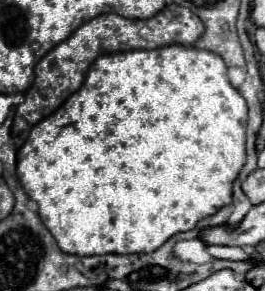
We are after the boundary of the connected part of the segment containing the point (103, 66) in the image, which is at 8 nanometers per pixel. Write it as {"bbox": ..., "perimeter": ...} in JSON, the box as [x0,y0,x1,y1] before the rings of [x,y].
{"bbox":[17,45,247,255],"perimeter":[[[165,45],[151,51],[123,51],[101,55],[89,69],[83,85],[75,91],[55,113],[39,121],[27,143],[17,157],[17,175],[29,195],[39,205],[39,217],[53,233],[59,249],[73,255],[103,255],[103,253],[151,253],[159,249],[171,235],[193,229],[201,219],[215,215],[221,207],[231,203],[231,187],[241,167],[245,165],[245,127],[247,127],[247,103],[241,93],[227,79],[225,61],[207,49],[195,49],[185,45]]]}

